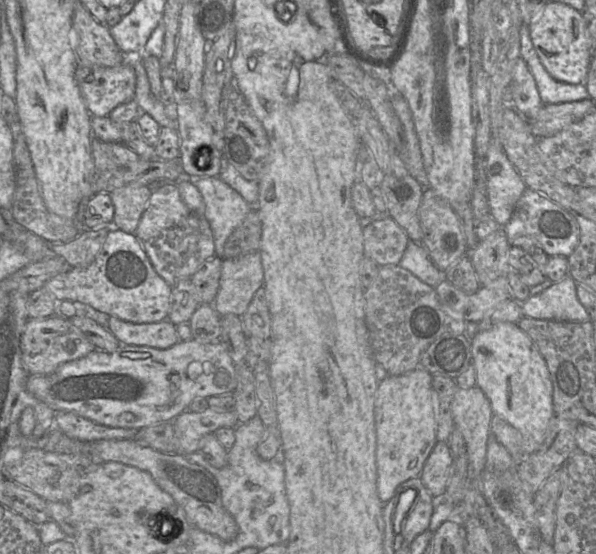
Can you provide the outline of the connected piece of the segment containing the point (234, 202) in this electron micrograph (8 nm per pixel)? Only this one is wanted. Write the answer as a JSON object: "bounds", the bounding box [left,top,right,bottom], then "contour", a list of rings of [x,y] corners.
{"bounds":[181,172,251,258],"contour":[[[182,172],[181,180],[191,182],[201,193],[204,216],[214,236],[215,253],[222,258],[226,240],[246,218],[251,205],[219,176],[199,177]]]}

